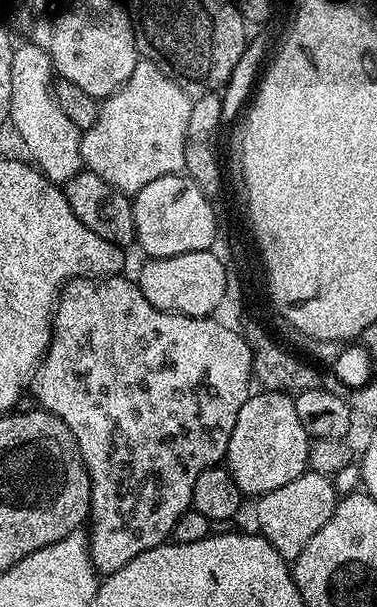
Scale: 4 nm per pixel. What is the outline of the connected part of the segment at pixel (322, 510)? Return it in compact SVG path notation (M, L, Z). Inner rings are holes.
M307 471L291 483L263 493L257 498L256 521L259 534L268 539L282 558L287 561L297 558L308 540L331 518L338 502L338 494L336 495L332 484L334 483L331 478L323 476L322 473Z

